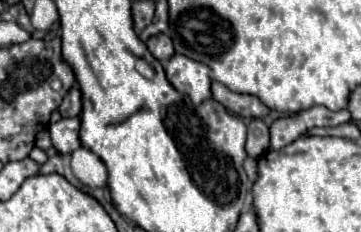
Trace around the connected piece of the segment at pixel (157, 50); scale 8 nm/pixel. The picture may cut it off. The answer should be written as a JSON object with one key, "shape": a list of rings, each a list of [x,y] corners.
{"shape":[[[152,35],[146,41],[146,47],[158,61],[168,61],[174,55],[174,47],[172,47],[168,35]]]}

